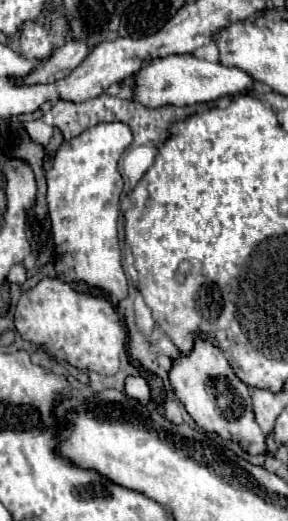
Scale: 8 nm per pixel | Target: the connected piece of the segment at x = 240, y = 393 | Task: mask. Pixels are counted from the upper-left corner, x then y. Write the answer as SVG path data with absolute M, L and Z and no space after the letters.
M196 337L192 351L188 355L180 353L174 359L170 369L170 383L176 397L184 403L190 417L202 429L214 431L222 439L242 445L242 449L246 449L248 453L266 453L266 435L254 421L248 385L240 381L240 377L234 373L230 361L224 357L218 345Z

